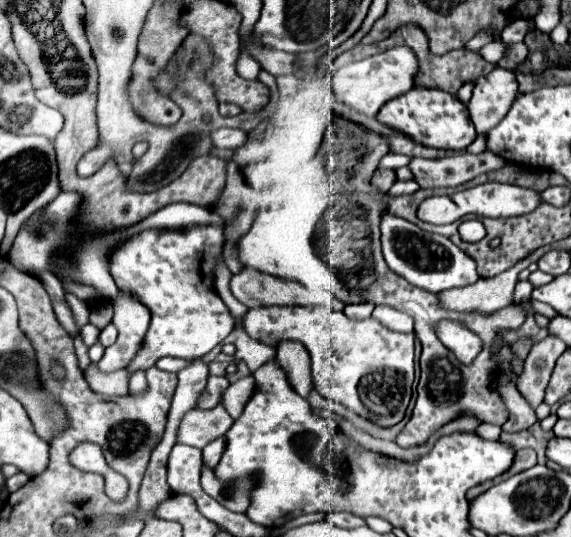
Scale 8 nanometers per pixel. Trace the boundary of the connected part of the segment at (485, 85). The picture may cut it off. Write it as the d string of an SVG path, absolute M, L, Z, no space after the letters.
M500 66L476 80L472 98L468 102L468 112L478 136L486 134L502 120L518 96L516 90L518 84L514 72Z

